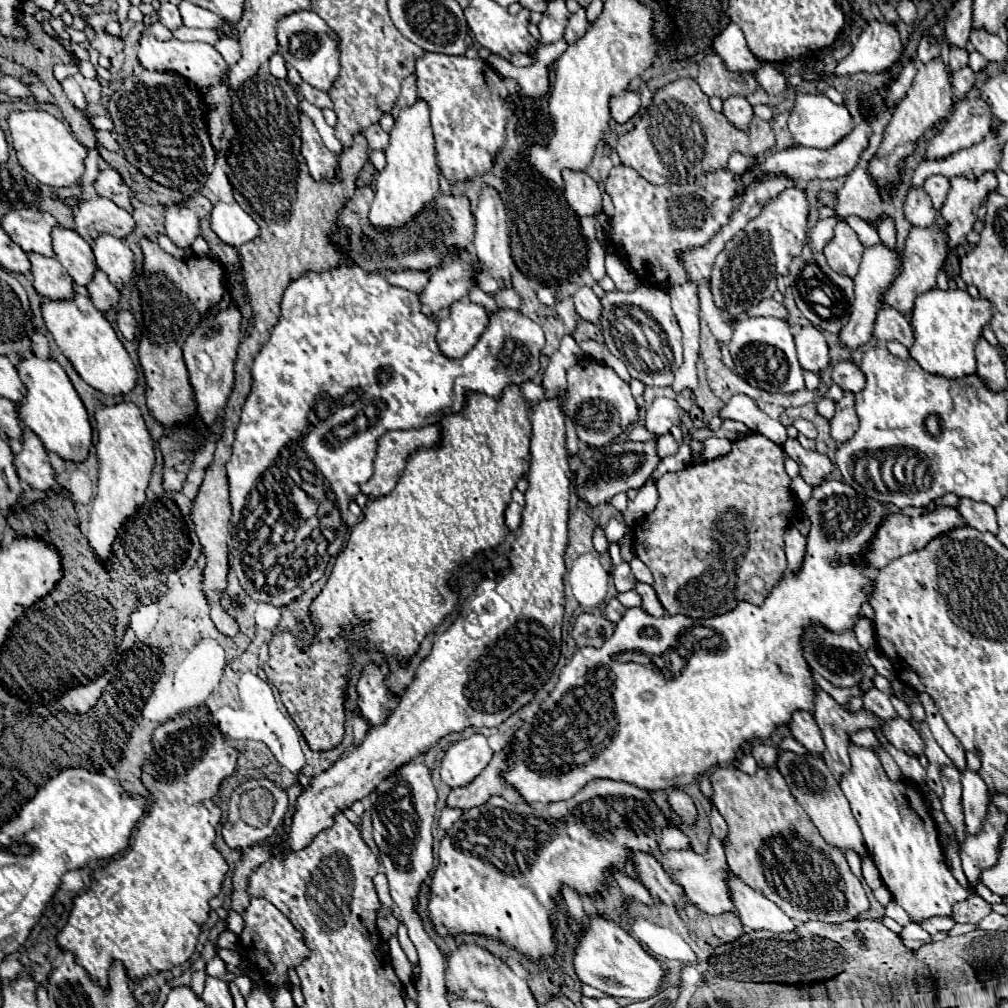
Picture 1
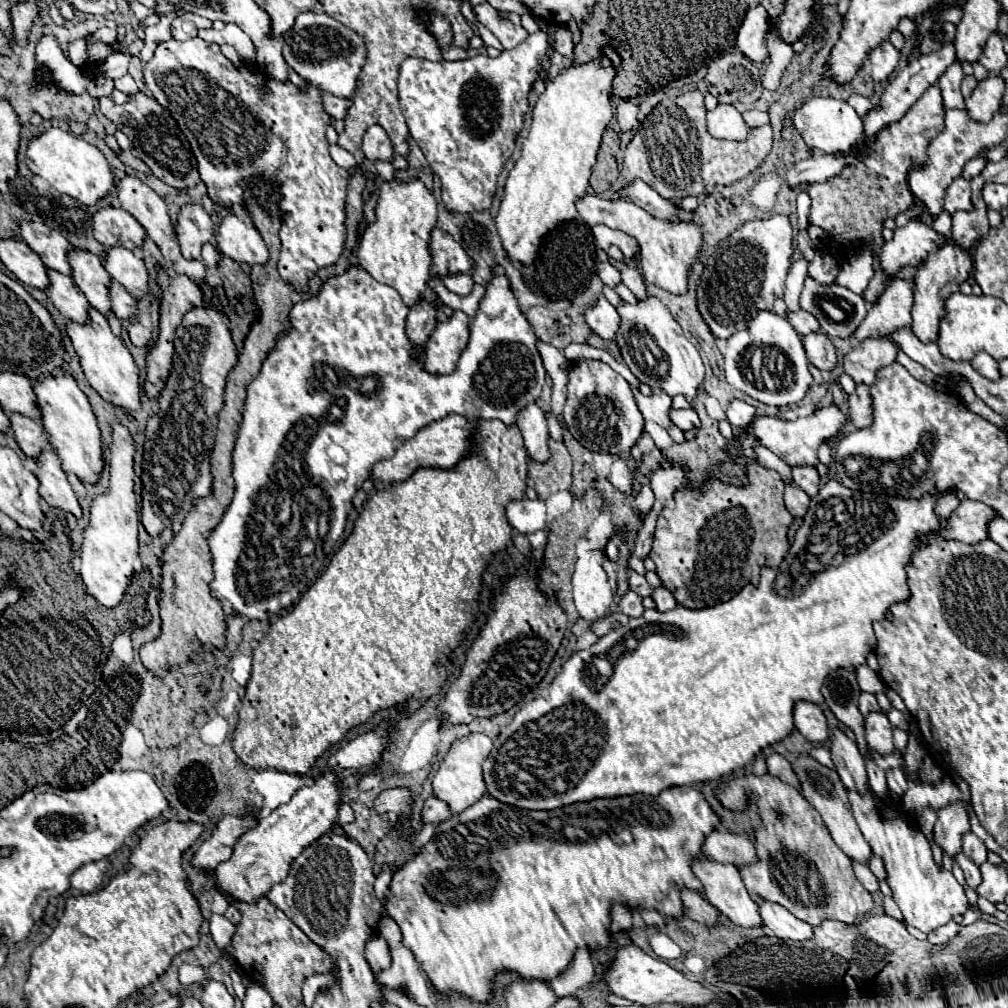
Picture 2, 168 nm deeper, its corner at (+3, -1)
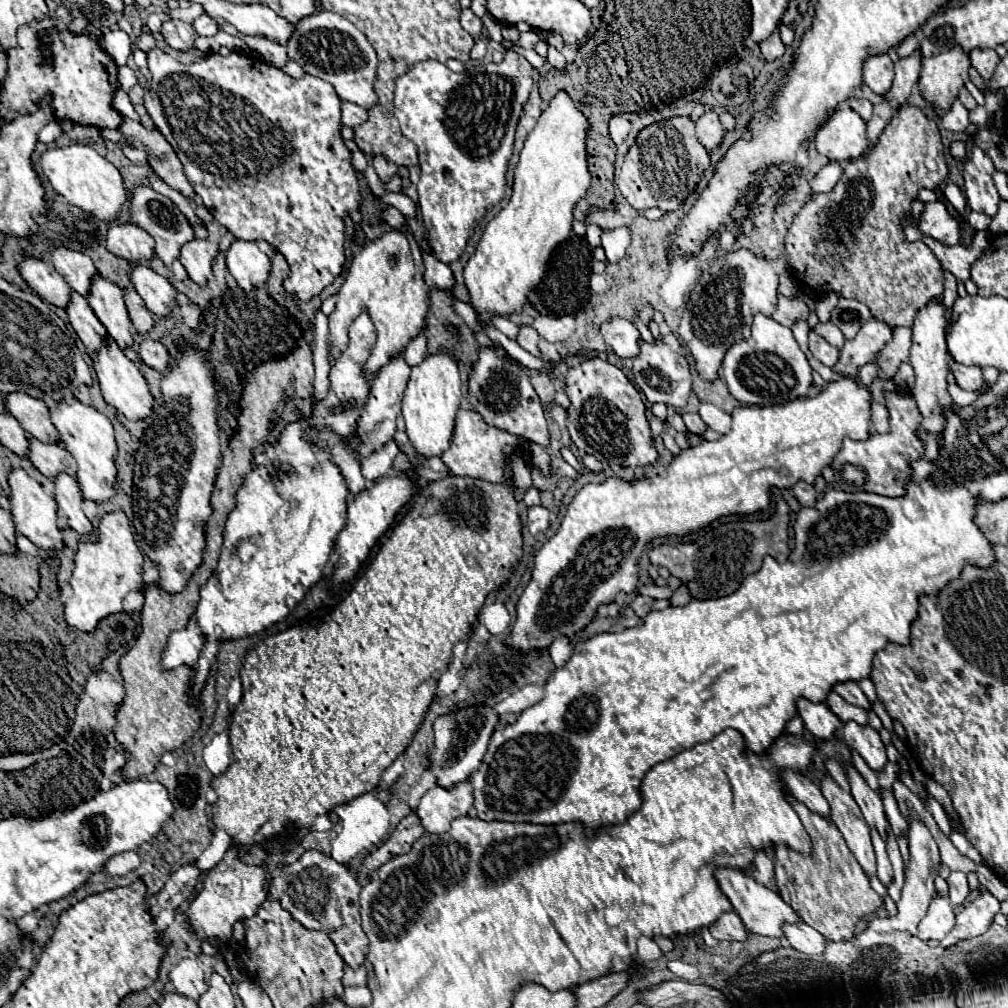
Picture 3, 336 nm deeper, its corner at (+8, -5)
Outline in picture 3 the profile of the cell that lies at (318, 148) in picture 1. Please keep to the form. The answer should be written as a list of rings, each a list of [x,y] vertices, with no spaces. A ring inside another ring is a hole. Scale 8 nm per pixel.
[[[152,48],[148,52],[148,70],[152,72],[152,82],[144,88],[144,106],[150,114],[150,118],[154,120],[156,128],[164,134],[164,138],[172,144],[172,148],[176,150],[182,166],[184,166],[184,174],[190,182],[196,182],[194,192],[202,198],[204,206],[208,208],[208,212],[222,224],[228,228],[228,232],[232,232],[236,238],[240,240],[266,240],[270,242],[276,250],[280,250],[284,254],[284,258],[288,260],[290,266],[290,276],[284,280],[284,290],[288,290],[292,296],[296,296],[302,302],[312,300],[314,296],[318,296],[326,286],[330,286],[334,282],[334,278],[342,272],[344,266],[344,234],[346,234],[346,224],[344,224],[344,216],[352,214],[354,210],[358,210],[358,202],[360,202],[360,194],[358,194],[358,176],[350,166],[350,152],[344,146],[342,138],[340,138],[340,98],[334,92],[334,88],[314,76],[304,76],[304,78],[292,78],[288,74],[284,74],[282,70],[268,66],[266,62],[262,62],[258,56],[242,56],[236,52],[230,52],[228,56],[220,56],[220,54],[210,54],[206,58],[200,58],[196,62],[184,64],[180,60],[176,60],[174,56],[166,54],[160,48]]]

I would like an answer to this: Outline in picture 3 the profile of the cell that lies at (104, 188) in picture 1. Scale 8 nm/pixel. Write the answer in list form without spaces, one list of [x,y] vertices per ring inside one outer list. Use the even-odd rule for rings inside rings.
[[[136,186],[130,194],[130,218],[134,224],[144,228],[154,240],[156,240],[156,256],[166,264],[172,266],[172,262],[180,256],[180,248],[194,238],[192,226],[188,224],[186,216],[172,204],[170,198],[154,192],[150,186]]]

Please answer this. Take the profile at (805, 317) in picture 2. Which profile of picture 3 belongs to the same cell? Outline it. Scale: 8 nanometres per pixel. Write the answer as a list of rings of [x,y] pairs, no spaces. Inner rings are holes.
[[[818,322],[812,330],[816,334],[820,334],[826,342],[830,342],[832,346],[836,346],[838,350],[844,346],[844,336],[842,336],[842,332],[832,322]]]

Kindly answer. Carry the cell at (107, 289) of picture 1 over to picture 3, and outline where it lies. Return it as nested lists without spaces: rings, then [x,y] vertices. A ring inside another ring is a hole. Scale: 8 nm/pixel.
[[[124,288],[124,302],[126,302],[126,310],[128,310],[128,316],[130,316],[130,322],[134,324],[134,328],[140,334],[150,332],[154,326],[154,314],[144,306],[144,302],[136,294],[136,290]]]

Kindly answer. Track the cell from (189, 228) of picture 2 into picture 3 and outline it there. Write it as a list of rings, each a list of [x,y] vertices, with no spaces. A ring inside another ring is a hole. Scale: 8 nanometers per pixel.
[[[194,238],[192,242],[186,242],[182,246],[180,262],[186,268],[188,276],[196,284],[206,284],[208,276],[212,274],[210,266],[218,254],[218,244],[214,244],[210,238]]]

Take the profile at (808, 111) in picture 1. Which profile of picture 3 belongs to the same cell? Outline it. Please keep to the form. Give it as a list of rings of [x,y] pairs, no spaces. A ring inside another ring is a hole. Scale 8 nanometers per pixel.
[[[846,104],[832,110],[832,116],[818,126],[814,136],[816,150],[836,162],[858,158],[866,144],[866,122]]]

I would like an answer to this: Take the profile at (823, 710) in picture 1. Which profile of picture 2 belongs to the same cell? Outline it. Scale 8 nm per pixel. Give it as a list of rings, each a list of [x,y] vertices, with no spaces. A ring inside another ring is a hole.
[[[835,730],[833,740],[831,740],[831,756],[845,788],[865,794],[869,790],[867,770],[865,770],[865,760],[861,752],[857,750],[857,744],[849,740],[843,732]]]

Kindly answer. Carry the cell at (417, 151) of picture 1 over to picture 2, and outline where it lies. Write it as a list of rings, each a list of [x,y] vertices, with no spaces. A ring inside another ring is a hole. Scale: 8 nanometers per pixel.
[[[395,180],[385,182],[377,204],[377,220],[365,230],[357,248],[359,268],[369,272],[377,282],[385,282],[395,288],[409,308],[417,306],[427,292],[427,282],[431,278],[429,236],[435,222],[437,202],[421,180],[407,184],[399,184]]]

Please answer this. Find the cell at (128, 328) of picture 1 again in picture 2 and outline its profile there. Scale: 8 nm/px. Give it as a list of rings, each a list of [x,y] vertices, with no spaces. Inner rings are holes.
[[[131,322],[127,334],[129,334],[131,342],[133,342],[135,346],[139,346],[139,348],[151,344],[151,330],[147,330],[145,326],[141,326],[139,322]]]

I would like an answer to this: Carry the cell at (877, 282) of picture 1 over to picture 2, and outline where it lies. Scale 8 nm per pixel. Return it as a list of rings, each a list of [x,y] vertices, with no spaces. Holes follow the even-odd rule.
[[[911,220],[907,226],[897,228],[893,240],[881,248],[881,268],[895,274],[901,266],[917,264],[925,256],[937,252],[945,244],[945,236],[933,230],[923,220]]]

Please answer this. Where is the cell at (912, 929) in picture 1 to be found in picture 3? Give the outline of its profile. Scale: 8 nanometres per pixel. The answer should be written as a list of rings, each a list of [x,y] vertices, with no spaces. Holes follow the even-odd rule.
[[[980,888],[978,898],[974,898],[968,908],[958,912],[956,926],[948,932],[948,936],[944,940],[940,940],[940,946],[950,948],[958,940],[984,934],[988,930],[988,926],[992,924],[992,916],[996,912],[1000,912],[1000,902],[992,896],[990,890]]]

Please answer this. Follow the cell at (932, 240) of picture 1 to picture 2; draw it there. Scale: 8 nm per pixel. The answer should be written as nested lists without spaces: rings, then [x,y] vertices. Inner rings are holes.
[[[893,280],[881,294],[879,302],[871,306],[867,318],[853,332],[857,340],[869,336],[885,336],[899,328],[911,326],[911,306],[913,306],[913,282]]]

